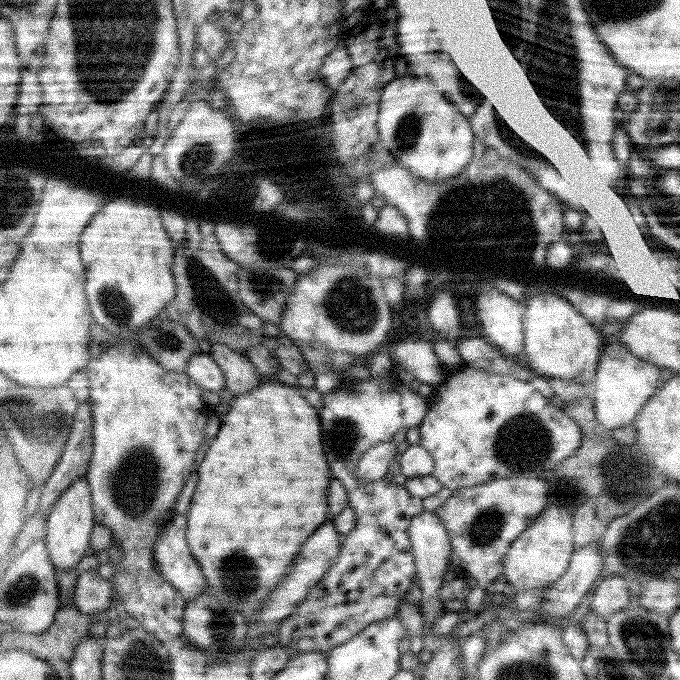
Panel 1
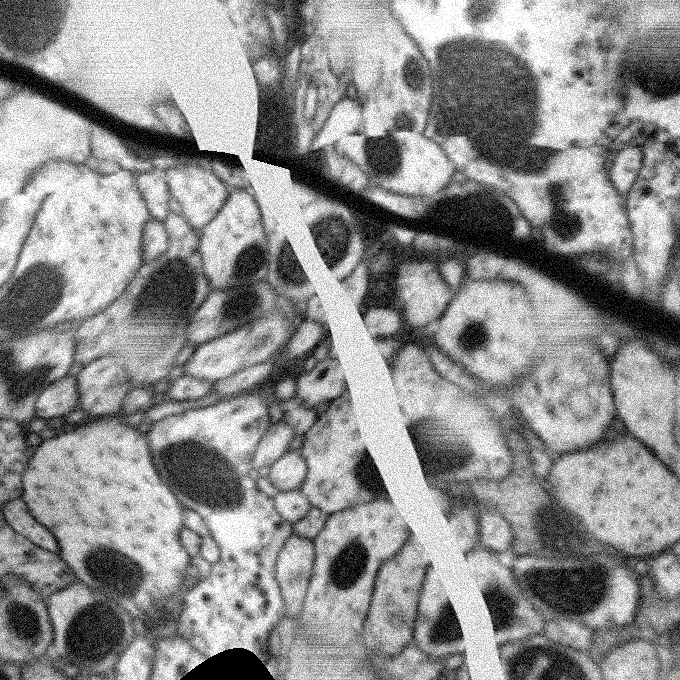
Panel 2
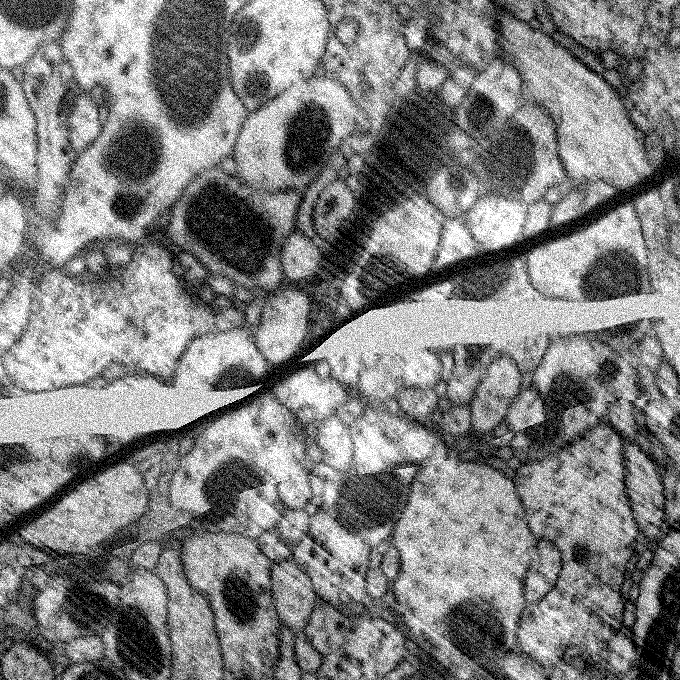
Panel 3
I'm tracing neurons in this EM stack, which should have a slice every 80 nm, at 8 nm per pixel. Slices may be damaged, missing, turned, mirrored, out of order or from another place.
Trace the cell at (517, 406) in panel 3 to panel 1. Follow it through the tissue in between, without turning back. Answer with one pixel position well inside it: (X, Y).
(206, 372)

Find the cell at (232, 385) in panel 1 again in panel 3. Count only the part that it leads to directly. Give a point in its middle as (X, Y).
(501, 383)

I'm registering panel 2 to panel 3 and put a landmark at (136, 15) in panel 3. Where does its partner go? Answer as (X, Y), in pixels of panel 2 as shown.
(554, 81)

